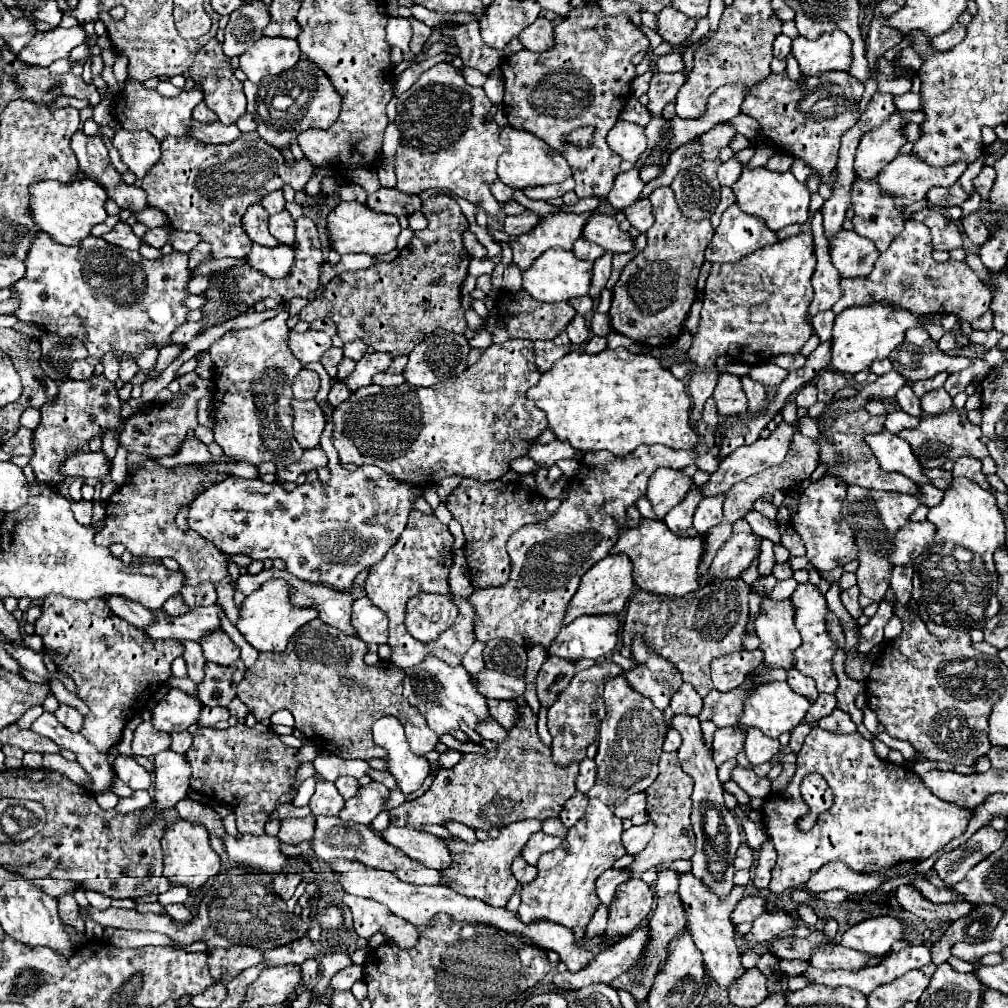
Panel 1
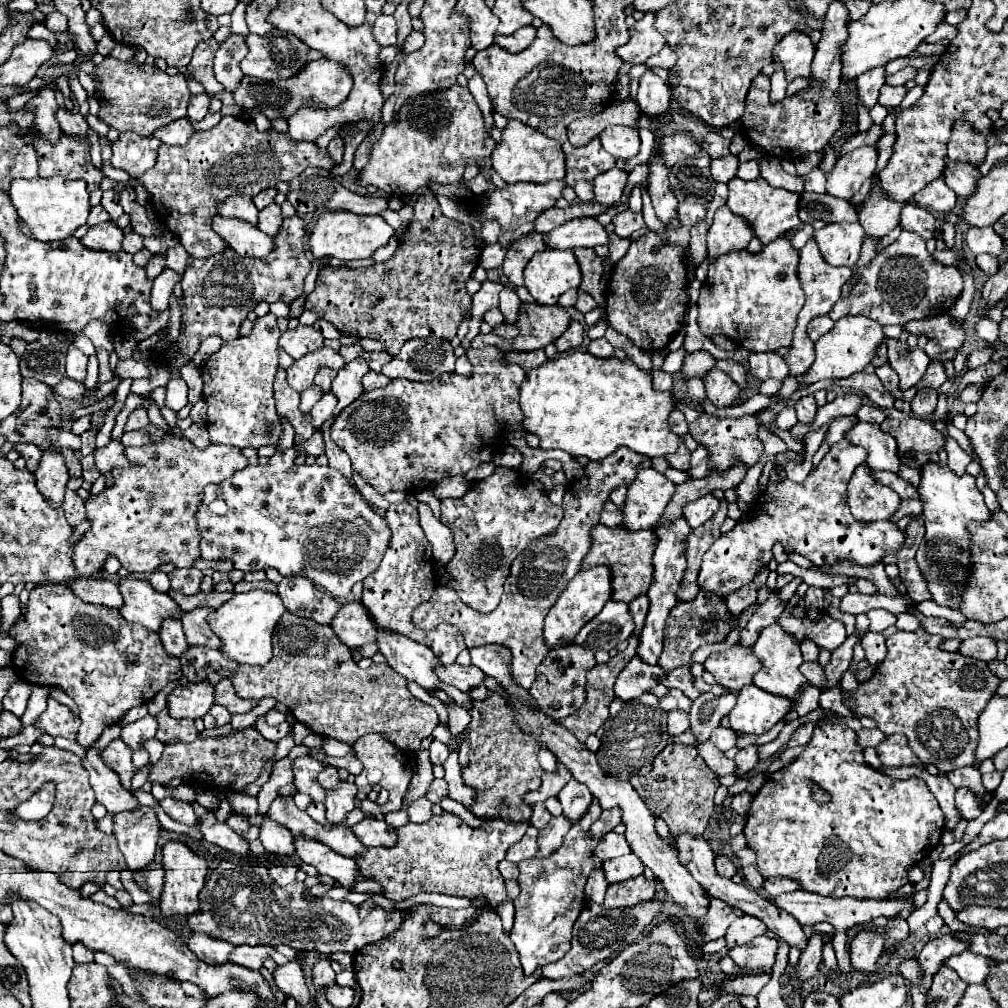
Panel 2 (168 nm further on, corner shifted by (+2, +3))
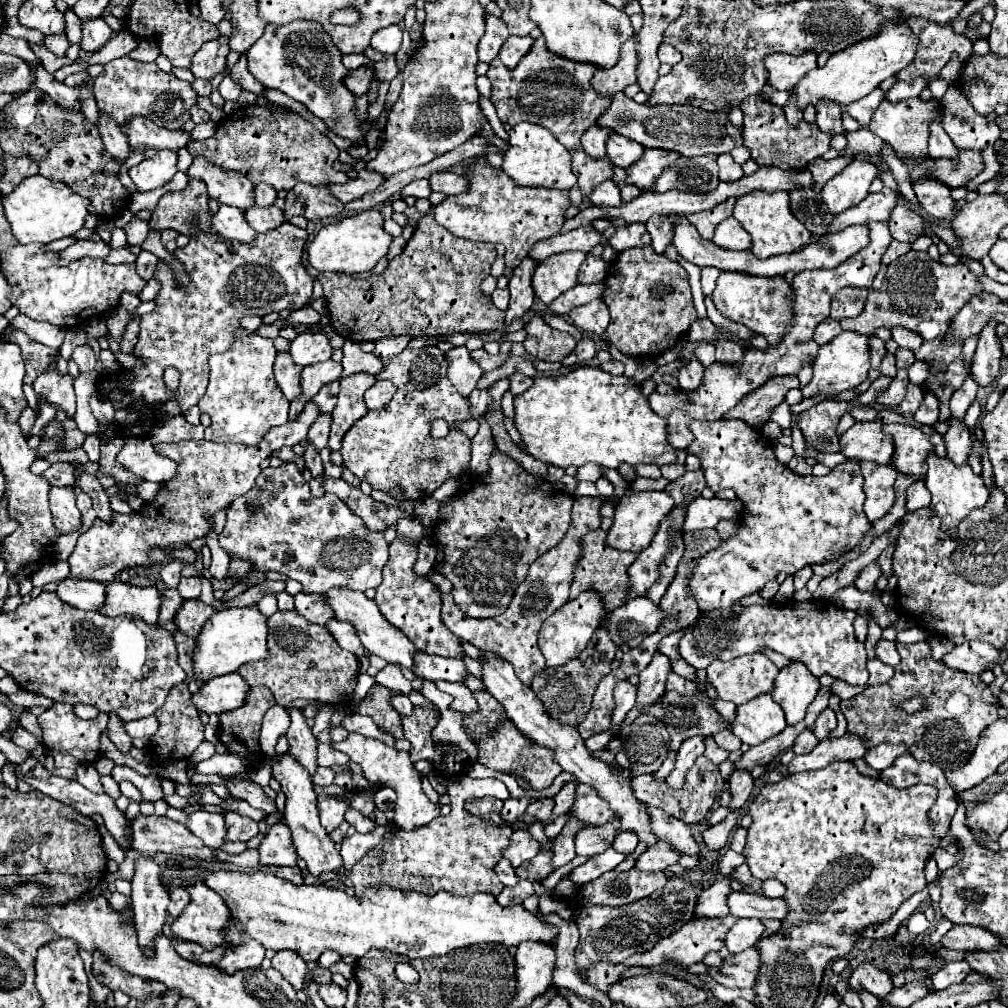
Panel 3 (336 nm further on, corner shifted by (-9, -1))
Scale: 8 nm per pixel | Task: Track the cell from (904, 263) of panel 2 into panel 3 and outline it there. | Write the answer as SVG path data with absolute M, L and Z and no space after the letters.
M909 251L887 267L883 285L869 293L863 313L855 319L841 319L841 327L845 331L873 335L873 331L879 327L891 329L895 325L903 325L903 327L911 329L913 333L921 335L923 345L915 351L915 359L929 365L929 375L923 385L927 391L937 395L939 405L941 405L939 421L945 423L951 417L949 399L953 395L953 389L949 383L941 381L941 373L945 373L947 365L961 353L961 343L947 345L945 335L949 331L953 317L963 309L965 303L969 303L969 299L973 295L977 295L981 291L983 291L983 285L967 269L965 263L945 267L939 261L933 261L925 251Z

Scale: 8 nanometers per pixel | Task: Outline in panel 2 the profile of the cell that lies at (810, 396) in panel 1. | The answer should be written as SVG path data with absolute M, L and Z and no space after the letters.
M806 395L806 397L802 397L802 399L798 399L798 401L794 403L794 409L796 409L796 413L798 413L798 421L810 423L810 421L814 419L814 413L816 413L818 405L816 405L816 401L814 401L812 395Z

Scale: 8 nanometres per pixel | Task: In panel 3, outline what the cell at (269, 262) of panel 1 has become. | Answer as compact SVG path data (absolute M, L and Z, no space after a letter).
M219 205L219 211L211 219L211 231L219 233L225 239L249 243L257 235L245 221L243 211L229 205Z

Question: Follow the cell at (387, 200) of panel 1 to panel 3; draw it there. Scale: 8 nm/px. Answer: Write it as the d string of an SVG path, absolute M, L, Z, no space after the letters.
M295 185L293 191L287 191L285 197L285 221L295 215L301 215L311 221L323 217L337 217L343 211L343 203L329 195L327 185Z

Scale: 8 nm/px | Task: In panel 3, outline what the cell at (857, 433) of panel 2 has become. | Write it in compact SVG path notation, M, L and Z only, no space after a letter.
M879 421L855 423L841 435L839 443L841 453L847 459L869 459L883 465L889 465L893 459L893 439L883 433L883 425Z

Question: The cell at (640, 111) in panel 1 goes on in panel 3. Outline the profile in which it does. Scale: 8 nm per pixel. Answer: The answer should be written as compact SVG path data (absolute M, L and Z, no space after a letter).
M591 127L585 131L585 135L581 137L581 145L583 145L583 151L593 157L593 159L601 159L605 157L605 141L607 141L607 135L611 131L609 129L603 129L603 127Z

